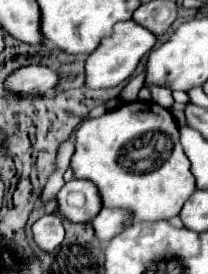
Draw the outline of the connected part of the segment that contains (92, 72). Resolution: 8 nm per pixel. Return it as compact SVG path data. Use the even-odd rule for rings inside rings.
M123 21L123 23L115 25L113 35L103 37L99 47L87 55L85 87L89 87L89 89L117 87L121 81L125 81L135 71L137 63L141 61L143 55L147 55L151 51L155 41L157 41L157 37L153 33L149 33L147 29L143 29L141 25L135 25L135 21Z

